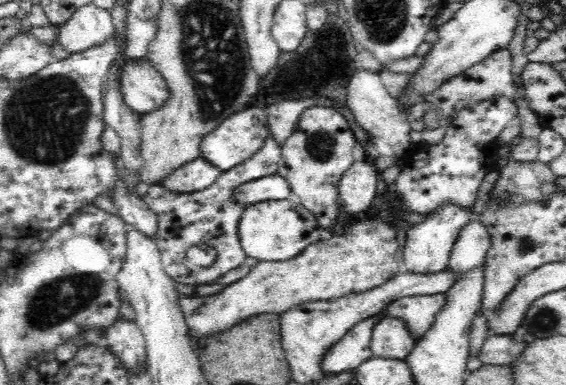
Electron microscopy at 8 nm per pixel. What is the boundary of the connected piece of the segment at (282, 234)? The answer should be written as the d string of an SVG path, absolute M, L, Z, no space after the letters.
M294 198L269 200L247 206L238 223L238 236L247 257L258 261L285 261L299 255L310 243L324 236L316 216Z

